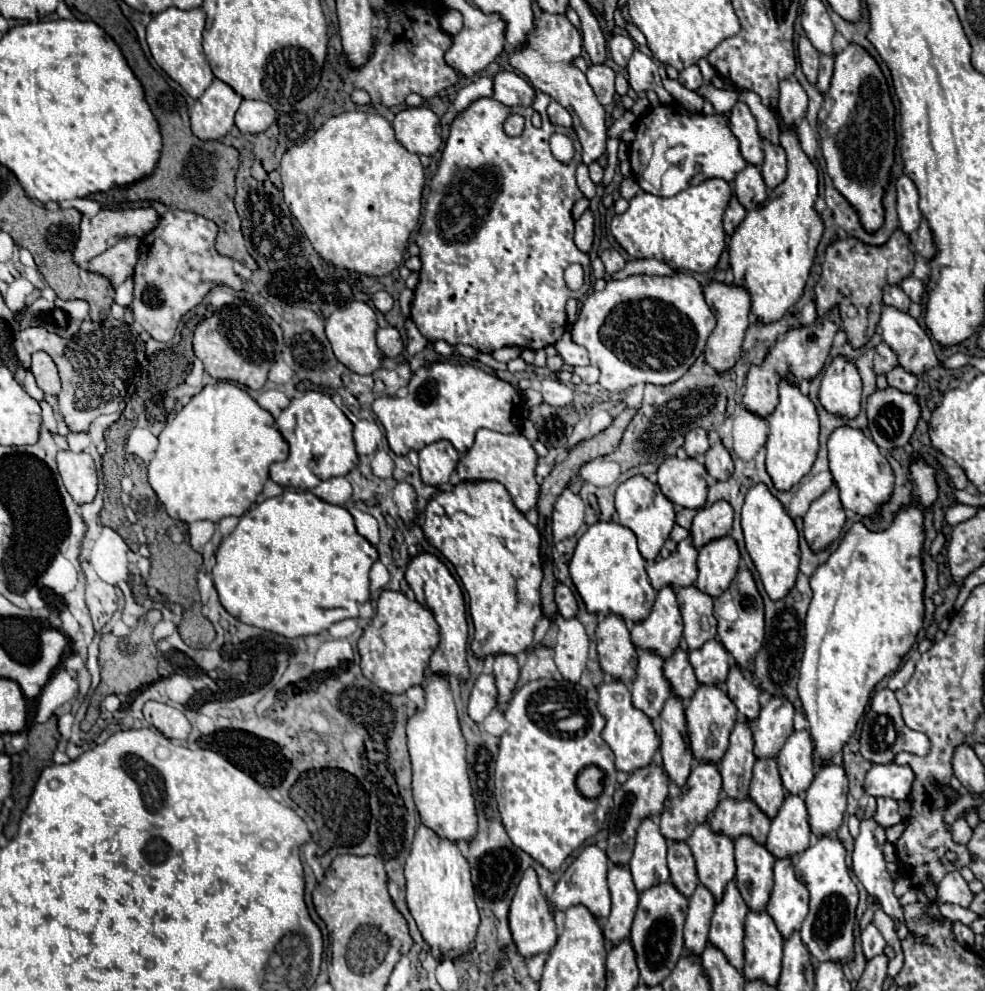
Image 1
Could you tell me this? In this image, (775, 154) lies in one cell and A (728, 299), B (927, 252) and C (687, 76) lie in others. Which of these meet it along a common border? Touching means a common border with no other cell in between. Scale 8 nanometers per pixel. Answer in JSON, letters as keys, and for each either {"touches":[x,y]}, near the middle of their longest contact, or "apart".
{"A":"apart","B":"apart","C":"apart"}

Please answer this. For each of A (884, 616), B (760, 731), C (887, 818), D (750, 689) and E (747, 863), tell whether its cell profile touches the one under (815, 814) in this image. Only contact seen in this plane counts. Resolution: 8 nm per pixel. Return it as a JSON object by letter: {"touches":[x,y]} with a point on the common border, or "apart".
{"A":{"touches":[825,765]},"B":"apart","C":"apart","D":"apart","E":"apart"}

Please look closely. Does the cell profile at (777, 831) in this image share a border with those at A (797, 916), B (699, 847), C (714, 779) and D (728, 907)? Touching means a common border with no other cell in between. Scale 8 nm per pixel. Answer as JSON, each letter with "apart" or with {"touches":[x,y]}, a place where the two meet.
{"A":{"touches":[785,857]},"B":"apart","C":"apart","D":"apart"}

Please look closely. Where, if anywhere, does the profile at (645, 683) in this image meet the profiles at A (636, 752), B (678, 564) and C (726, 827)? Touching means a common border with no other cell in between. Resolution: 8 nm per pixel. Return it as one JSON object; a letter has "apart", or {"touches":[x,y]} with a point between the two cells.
{"A":{"touches":[635,707]},"B":"apart","C":"apart"}

